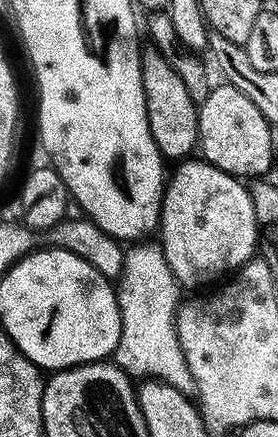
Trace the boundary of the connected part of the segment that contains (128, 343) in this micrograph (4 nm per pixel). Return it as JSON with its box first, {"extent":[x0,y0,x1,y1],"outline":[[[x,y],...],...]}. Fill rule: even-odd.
{"extent":[115,243,197,397],"outline":[[[151,243],[132,246],[126,252],[126,265],[117,289],[121,337],[115,363],[127,376],[135,379],[151,378],[193,397],[197,395],[197,383],[181,349],[175,325],[175,318],[183,305],[183,288],[173,275],[162,246],[147,244]]]}

